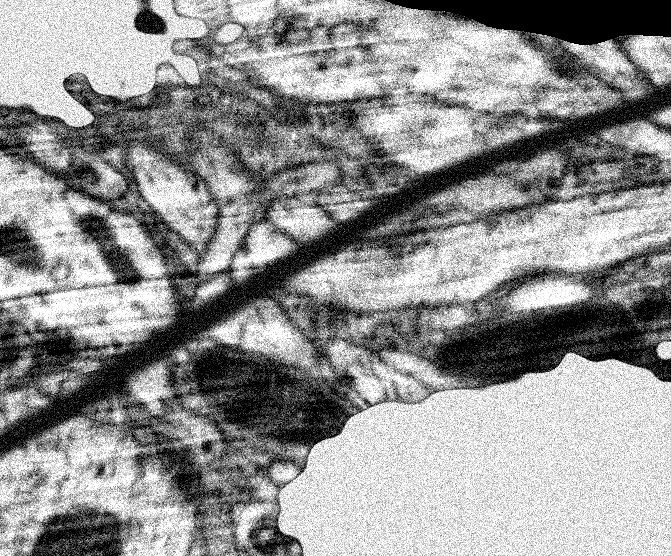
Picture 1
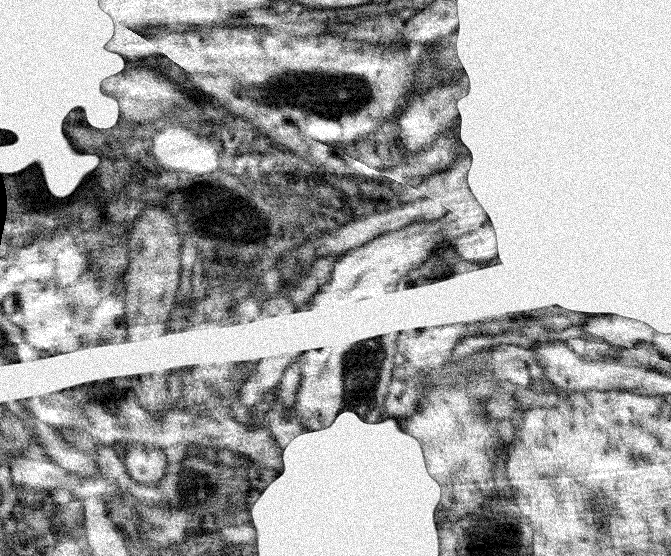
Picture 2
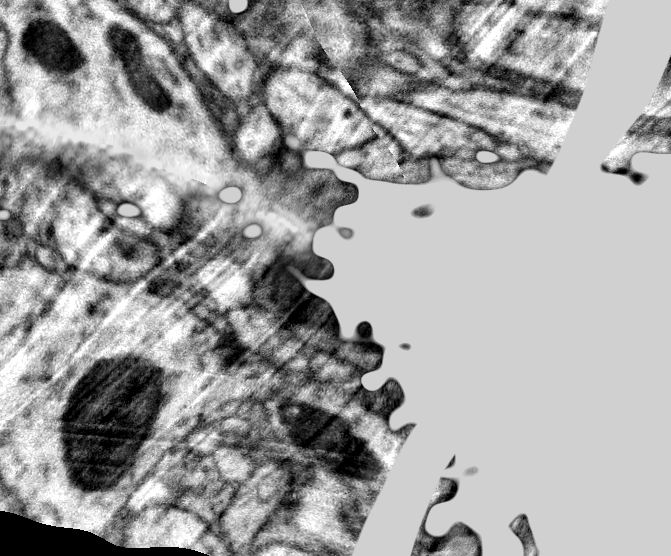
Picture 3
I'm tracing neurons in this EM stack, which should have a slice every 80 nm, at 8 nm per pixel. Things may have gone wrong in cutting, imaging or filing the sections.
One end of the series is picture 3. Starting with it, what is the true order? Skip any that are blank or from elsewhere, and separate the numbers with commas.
3, 1, 2

